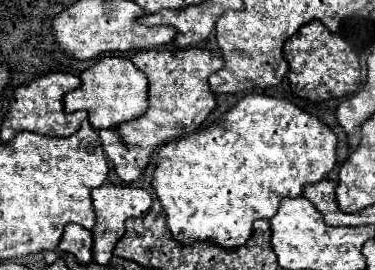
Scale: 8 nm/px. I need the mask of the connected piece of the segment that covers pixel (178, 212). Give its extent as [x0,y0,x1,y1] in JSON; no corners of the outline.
[153,93,337,247]

